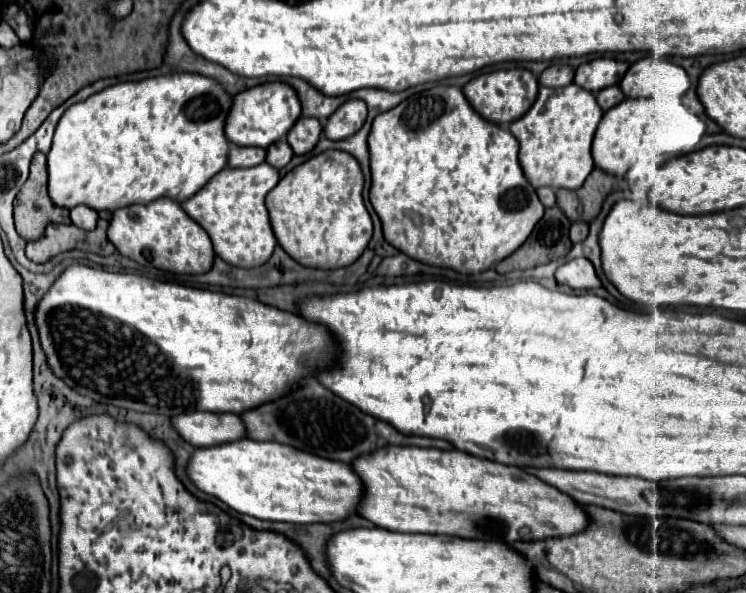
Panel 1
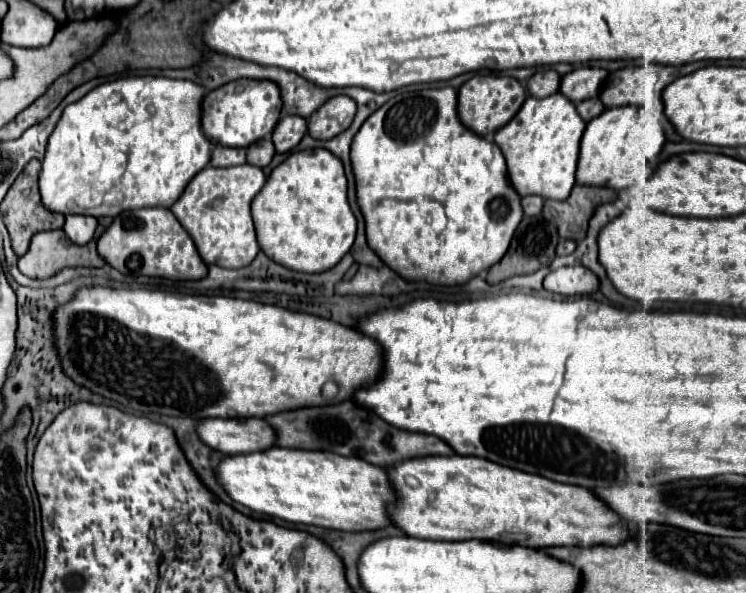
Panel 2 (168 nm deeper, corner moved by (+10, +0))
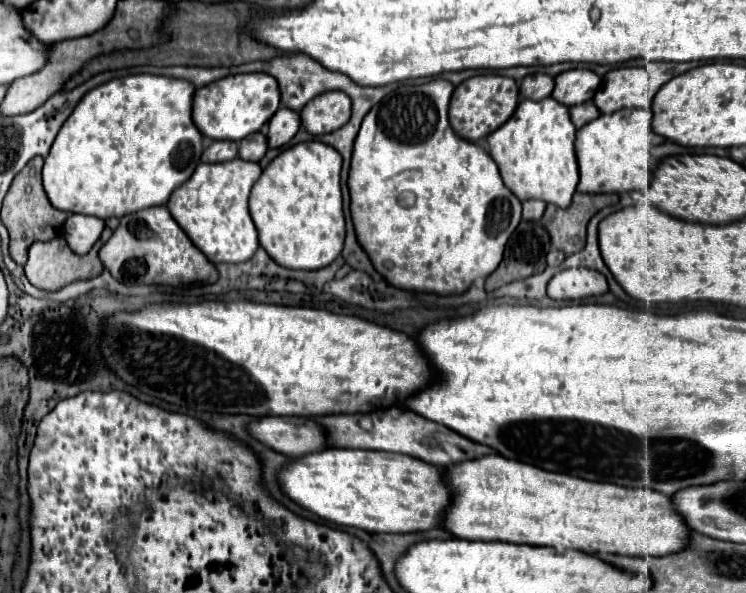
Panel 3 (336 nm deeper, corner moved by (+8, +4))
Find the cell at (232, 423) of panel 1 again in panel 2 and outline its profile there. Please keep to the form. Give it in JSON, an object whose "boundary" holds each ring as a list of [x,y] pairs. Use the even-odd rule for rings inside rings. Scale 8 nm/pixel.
{"boundary":[[[203,418],[195,426],[203,444],[223,454],[247,454],[273,446],[275,434],[261,418]]]}

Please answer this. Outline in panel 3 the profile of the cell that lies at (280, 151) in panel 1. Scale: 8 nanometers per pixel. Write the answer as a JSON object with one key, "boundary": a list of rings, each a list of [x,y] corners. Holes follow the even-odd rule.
{"boundary":[[[255,132],[239,142],[239,158],[259,162],[267,152],[267,136],[263,132]]]}

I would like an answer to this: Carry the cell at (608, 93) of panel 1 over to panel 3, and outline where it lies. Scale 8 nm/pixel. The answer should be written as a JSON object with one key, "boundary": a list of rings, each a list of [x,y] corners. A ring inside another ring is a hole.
{"boundary":[[[585,102],[585,104],[579,104],[579,106],[571,106],[569,114],[571,114],[571,122],[575,124],[575,128],[581,128],[587,122],[595,120],[599,116],[599,110],[595,108],[593,102]]]}

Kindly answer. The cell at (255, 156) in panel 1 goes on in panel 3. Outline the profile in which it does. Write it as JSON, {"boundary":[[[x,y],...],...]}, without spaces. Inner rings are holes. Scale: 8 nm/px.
{"boundary":[[[217,140],[217,142],[211,142],[211,146],[207,146],[203,150],[203,156],[201,156],[201,162],[225,162],[225,160],[231,160],[237,156],[237,142],[227,142],[227,140]]]}

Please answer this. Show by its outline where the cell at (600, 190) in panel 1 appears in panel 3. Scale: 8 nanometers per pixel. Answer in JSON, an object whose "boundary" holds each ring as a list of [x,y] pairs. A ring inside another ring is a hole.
{"boundary":[[[577,192],[571,206],[565,210],[549,204],[541,218],[541,224],[549,232],[551,244],[569,256],[583,250],[585,228],[595,212],[597,208],[593,206],[593,198],[589,194]]]}

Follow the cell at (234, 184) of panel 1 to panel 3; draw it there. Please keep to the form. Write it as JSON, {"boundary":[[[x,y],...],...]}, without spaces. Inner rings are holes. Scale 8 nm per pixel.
{"boundary":[[[241,158],[219,164],[199,164],[193,176],[171,194],[167,202],[171,216],[213,264],[245,262],[259,248],[257,230],[247,208],[249,192],[259,176],[261,166]]]}

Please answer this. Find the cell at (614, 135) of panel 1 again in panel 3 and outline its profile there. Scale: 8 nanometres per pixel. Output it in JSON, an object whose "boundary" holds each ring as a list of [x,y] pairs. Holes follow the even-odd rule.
{"boundary":[[[625,108],[599,118],[577,130],[575,158],[579,160],[579,192],[587,194],[619,194],[643,190],[649,186],[649,160],[651,160],[651,112]]]}

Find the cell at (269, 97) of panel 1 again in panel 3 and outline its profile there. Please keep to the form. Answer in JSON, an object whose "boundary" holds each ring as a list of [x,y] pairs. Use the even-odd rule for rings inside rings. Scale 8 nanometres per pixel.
{"boundary":[[[235,74],[195,90],[193,120],[199,132],[211,140],[241,140],[259,132],[279,108],[279,86],[269,74]]]}

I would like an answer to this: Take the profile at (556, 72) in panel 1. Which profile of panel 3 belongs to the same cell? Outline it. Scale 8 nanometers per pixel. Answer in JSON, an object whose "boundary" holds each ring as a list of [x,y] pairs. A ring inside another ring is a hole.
{"boundary":[[[531,74],[531,76],[525,76],[521,80],[521,86],[519,86],[519,94],[527,100],[543,100],[547,96],[551,96],[555,88],[555,82],[551,76],[547,74]]]}

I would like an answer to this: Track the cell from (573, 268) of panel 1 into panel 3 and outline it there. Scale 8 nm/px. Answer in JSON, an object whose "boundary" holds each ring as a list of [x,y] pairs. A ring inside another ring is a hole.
{"boundary":[[[569,268],[551,278],[547,294],[551,300],[579,300],[605,294],[607,280],[601,272],[587,268]]]}

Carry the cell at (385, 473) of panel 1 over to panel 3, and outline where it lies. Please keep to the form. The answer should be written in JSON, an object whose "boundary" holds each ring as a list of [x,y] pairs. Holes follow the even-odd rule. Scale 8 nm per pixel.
{"boundary":[[[499,454],[493,456],[483,456],[477,460],[467,460],[455,466],[447,468],[447,482],[453,486],[455,496],[453,502],[445,514],[443,520],[443,528],[449,530],[451,534],[455,534],[457,538],[465,538],[465,540],[501,540],[501,542],[515,542],[515,544],[529,544],[529,546],[551,546],[555,550],[581,550],[587,554],[595,554],[595,552],[611,552],[611,554],[625,554],[625,556],[667,556],[667,552],[679,552],[679,548],[683,548],[683,544],[687,544],[687,532],[691,530],[687,526],[687,522],[683,522],[683,516],[679,516],[679,512],[675,512],[671,508],[671,498],[663,496],[661,492],[655,492],[651,488],[623,488],[617,484],[607,484],[607,482],[587,482],[583,478],[575,478],[575,476],[567,476],[567,474],[555,474],[555,472],[547,472],[547,470],[539,470],[535,466],[517,462],[517,460],[507,460]]]}

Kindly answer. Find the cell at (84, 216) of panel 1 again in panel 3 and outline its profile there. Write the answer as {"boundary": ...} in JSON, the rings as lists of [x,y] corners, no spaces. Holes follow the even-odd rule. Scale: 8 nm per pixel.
{"boundary":[[[71,214],[67,218],[67,222],[63,224],[63,238],[67,240],[69,248],[81,256],[93,248],[93,244],[99,240],[103,228],[105,228],[105,222],[101,218]]]}

